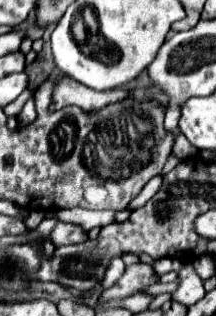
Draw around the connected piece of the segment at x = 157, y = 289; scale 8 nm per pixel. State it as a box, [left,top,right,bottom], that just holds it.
[147,279,178,296]

